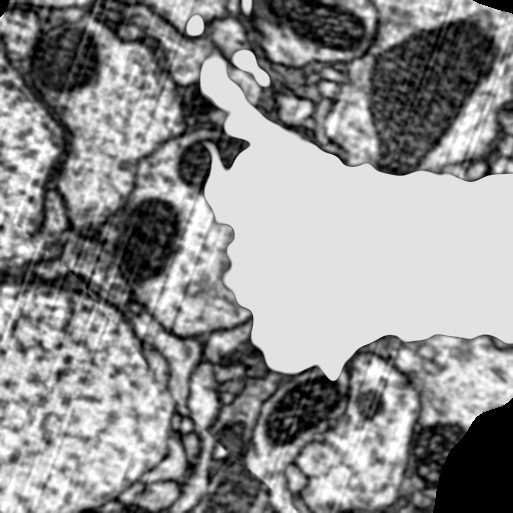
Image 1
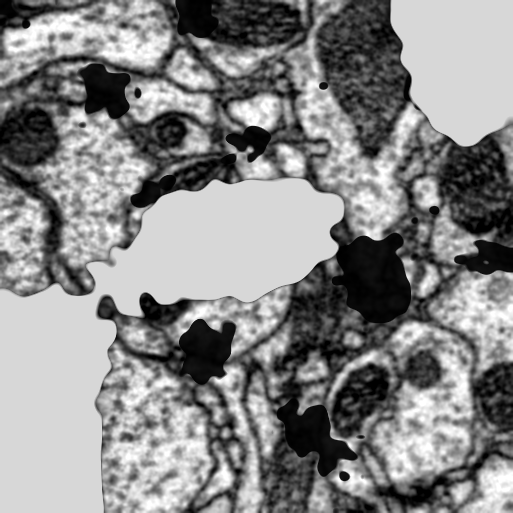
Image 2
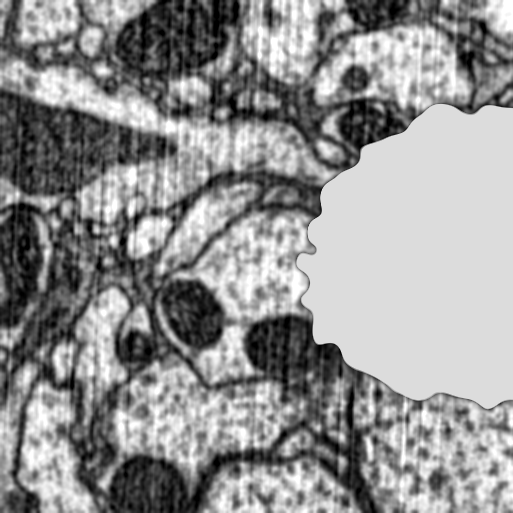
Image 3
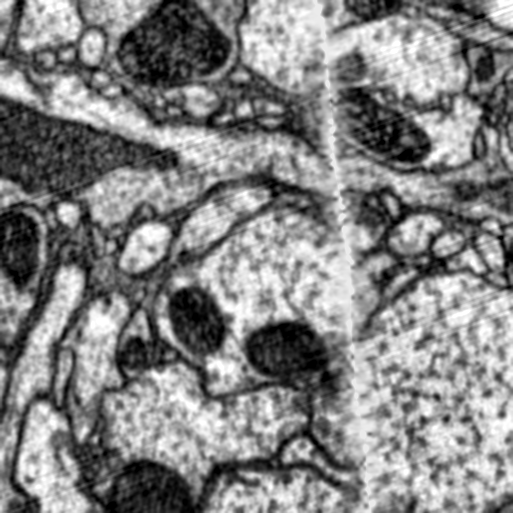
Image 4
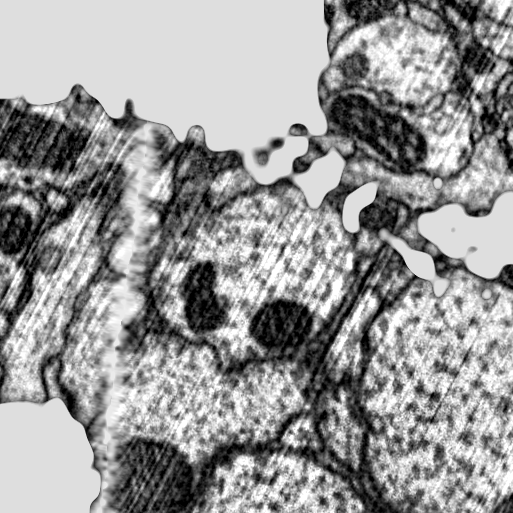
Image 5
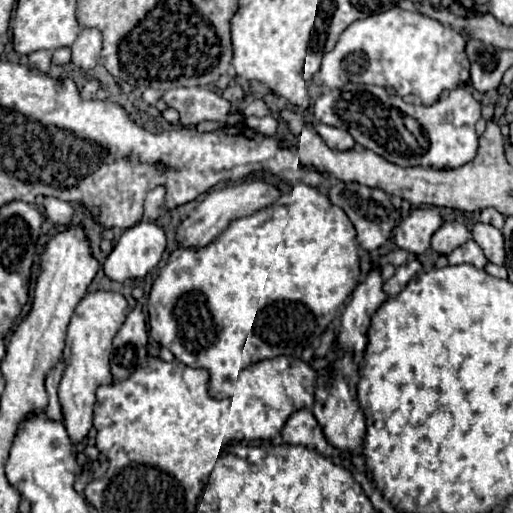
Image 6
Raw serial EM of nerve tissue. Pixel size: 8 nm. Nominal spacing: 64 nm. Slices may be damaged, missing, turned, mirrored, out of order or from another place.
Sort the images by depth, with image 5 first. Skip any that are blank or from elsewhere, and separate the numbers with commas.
5, 6, 4, 3, 1, 2

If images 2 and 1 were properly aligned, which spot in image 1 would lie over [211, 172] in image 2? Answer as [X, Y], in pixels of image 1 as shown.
[227, 150]

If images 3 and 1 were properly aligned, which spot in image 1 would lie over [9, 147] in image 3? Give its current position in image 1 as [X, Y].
[438, 56]

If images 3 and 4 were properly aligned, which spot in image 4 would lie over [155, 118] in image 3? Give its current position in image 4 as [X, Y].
[156, 127]

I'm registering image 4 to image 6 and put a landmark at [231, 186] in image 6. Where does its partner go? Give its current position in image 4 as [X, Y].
[235, 182]

